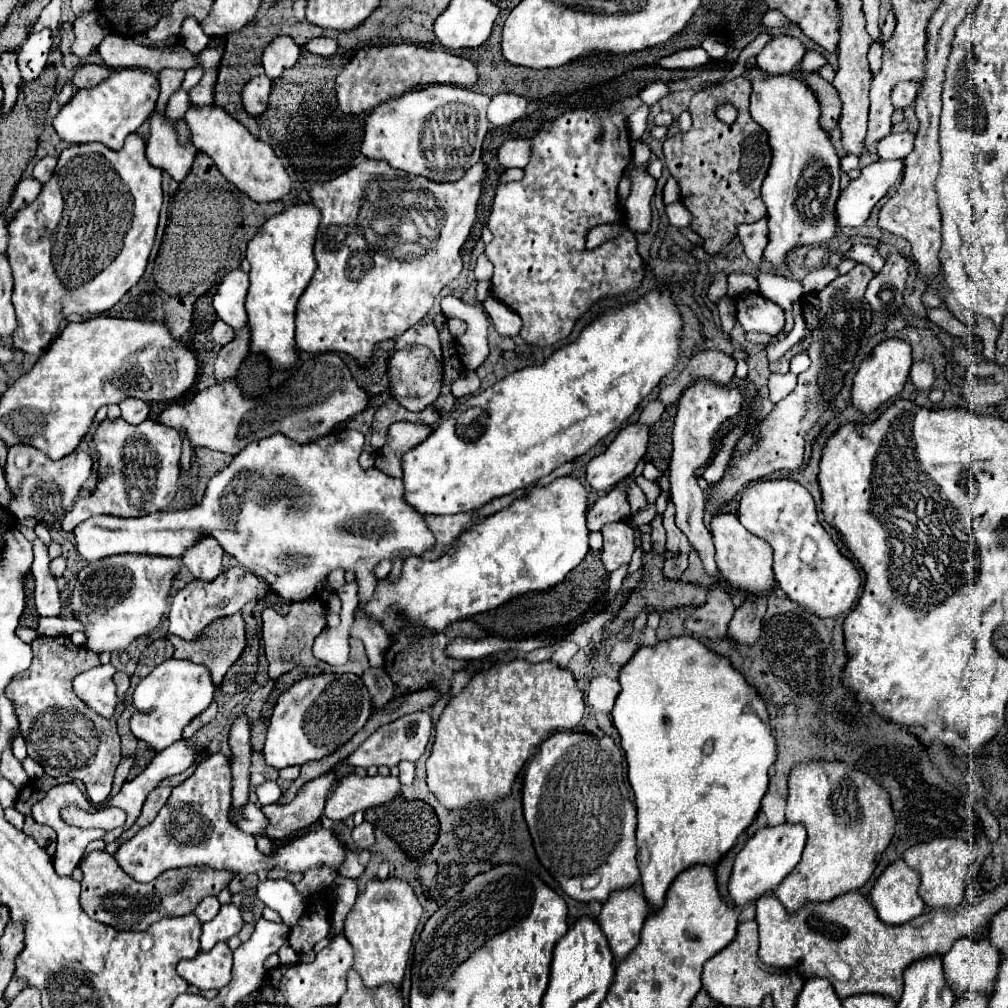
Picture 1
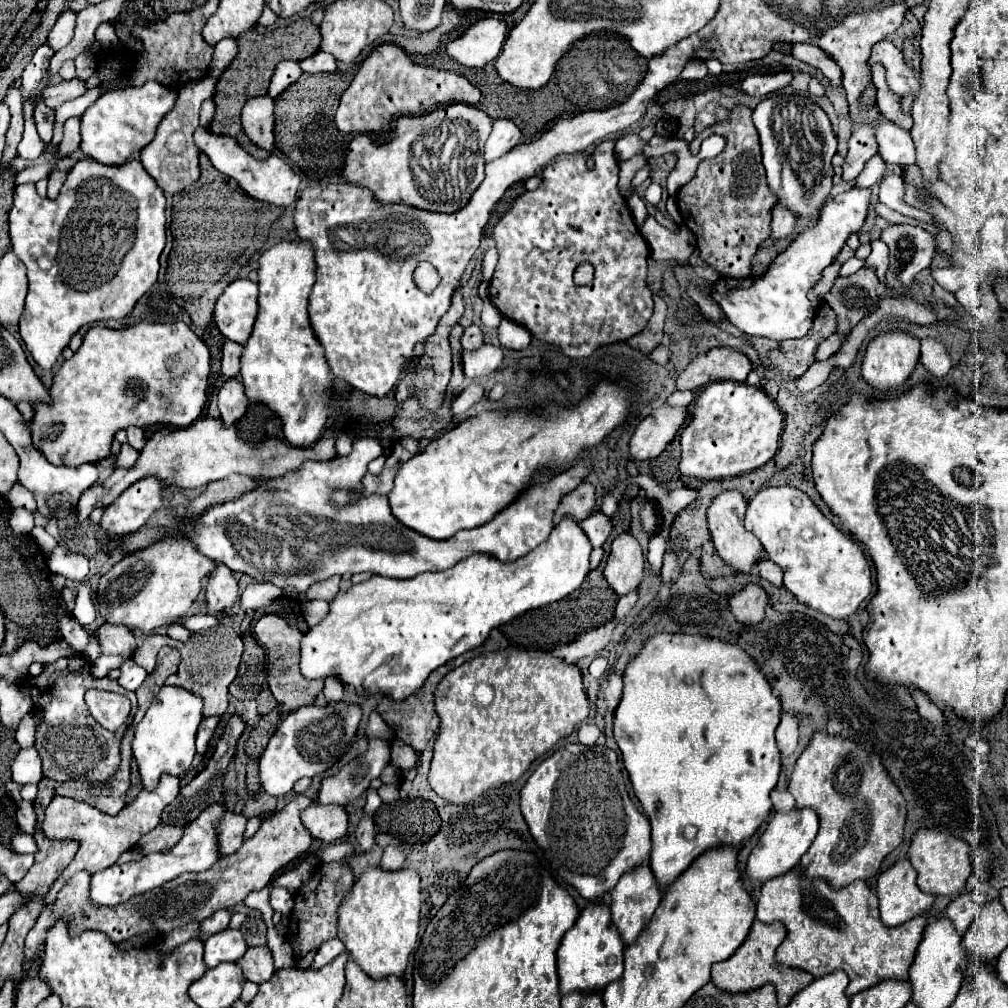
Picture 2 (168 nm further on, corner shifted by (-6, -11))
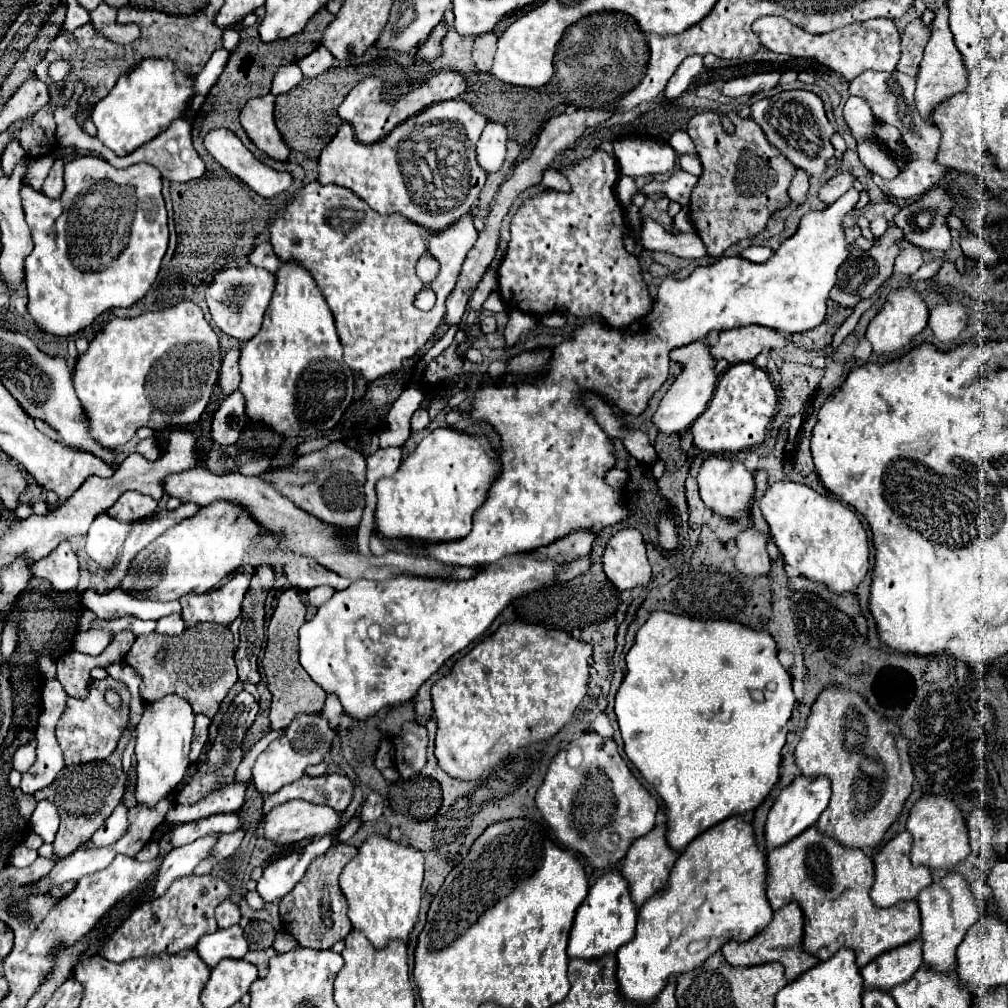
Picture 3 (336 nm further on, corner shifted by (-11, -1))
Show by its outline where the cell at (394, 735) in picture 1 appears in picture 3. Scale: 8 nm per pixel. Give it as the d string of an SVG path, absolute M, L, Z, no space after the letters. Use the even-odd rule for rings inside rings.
M324 774L324 776L302 776L300 780L284 786L276 794L268 796L264 802L262 814L272 810L278 804L290 800L306 800L312 804L326 804L336 812L344 812L352 800L352 782L344 774Z

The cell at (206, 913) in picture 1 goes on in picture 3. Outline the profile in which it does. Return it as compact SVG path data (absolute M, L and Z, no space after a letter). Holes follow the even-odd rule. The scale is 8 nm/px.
M222 902L216 908L216 922L220 928L230 928L240 922L240 908L234 902Z

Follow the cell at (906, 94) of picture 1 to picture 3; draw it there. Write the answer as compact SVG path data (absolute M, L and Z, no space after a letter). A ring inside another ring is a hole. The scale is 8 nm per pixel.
M762 16L752 24L752 30L758 34L760 44L776 54L788 54L792 58L812 58L820 64L840 72L848 82L862 74L864 70L884 70L894 72L898 64L900 44L898 44L898 30L892 20L886 18L872 18L864 22L854 22L834 32L826 34L810 34L786 18L780 16Z

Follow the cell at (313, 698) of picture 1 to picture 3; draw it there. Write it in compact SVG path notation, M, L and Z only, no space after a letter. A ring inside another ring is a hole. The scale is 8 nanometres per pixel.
M302 714L298 716L292 726L286 728L286 734L274 740L258 758L252 768L252 784L260 794L274 794L282 786L296 782L298 778L304 776L306 766L318 764L326 758L332 742L334 742L334 732L330 726L326 726L322 714Z

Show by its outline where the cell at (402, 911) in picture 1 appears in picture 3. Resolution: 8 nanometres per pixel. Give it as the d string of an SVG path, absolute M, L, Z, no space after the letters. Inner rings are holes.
M368 836L358 854L346 864L340 874L340 888L348 900L348 918L352 926L376 946L386 946L388 940L408 940L420 910L422 898L424 856L412 846L390 840L388 836Z

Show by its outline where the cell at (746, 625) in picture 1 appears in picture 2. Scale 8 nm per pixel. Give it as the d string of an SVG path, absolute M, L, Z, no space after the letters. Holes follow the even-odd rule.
M749 584L745 590L737 592L729 606L733 616L737 618L737 622L741 622L743 626L753 626L759 624L761 620L765 620L765 606L767 606L767 594L763 592L763 588Z

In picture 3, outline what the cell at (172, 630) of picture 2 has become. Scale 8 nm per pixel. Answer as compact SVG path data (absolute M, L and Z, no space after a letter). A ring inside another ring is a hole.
M180 614L160 618L158 626L156 626L156 632L162 634L162 636L178 636L178 634L182 634L184 632L184 622L182 622Z

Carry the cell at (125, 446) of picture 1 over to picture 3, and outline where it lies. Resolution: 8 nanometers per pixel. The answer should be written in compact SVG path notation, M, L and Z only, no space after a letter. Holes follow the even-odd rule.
M126 492L108 510L108 516L114 518L114 520L118 520L118 522L136 522L136 520L142 520L144 516L152 516L156 508L158 508L156 500L146 498L142 494Z

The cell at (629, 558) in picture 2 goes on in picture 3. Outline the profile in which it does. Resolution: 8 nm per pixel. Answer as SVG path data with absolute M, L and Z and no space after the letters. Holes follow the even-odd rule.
M622 528L608 540L602 566L604 574L618 590L644 586L652 578L644 538L636 528Z

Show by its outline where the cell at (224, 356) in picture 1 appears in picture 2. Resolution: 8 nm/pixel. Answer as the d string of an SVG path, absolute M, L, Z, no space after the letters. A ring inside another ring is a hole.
M239 378L225 380L225 384L219 388L219 412L221 412L221 418L227 424L237 422L245 414L247 404L249 404L249 400L247 400L245 386L241 384L241 380Z

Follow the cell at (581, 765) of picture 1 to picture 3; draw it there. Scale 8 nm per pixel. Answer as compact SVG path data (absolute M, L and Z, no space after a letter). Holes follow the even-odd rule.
M584 732L572 744L580 748L582 764L576 768L570 766L562 750L546 772L536 794L536 806L560 844L568 846L568 850L582 852L596 868L608 868L624 858L636 838L654 828L658 802L630 772L612 738L602 738L596 732ZM598 774L604 782L590 782L590 778Z

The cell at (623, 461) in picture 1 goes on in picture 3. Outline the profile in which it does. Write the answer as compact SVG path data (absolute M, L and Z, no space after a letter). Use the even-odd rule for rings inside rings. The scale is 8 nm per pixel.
M696 340L688 346L682 346L678 350L672 350L670 358L682 366L680 374L676 376L674 384L668 388L668 392L664 394L660 408L656 410L652 422L656 424L656 428L664 434L674 434L674 432L684 432L686 428L692 426L692 422L706 410L712 392L716 388L718 382L718 374L716 374L716 358L710 352L710 346L704 344L702 340Z

